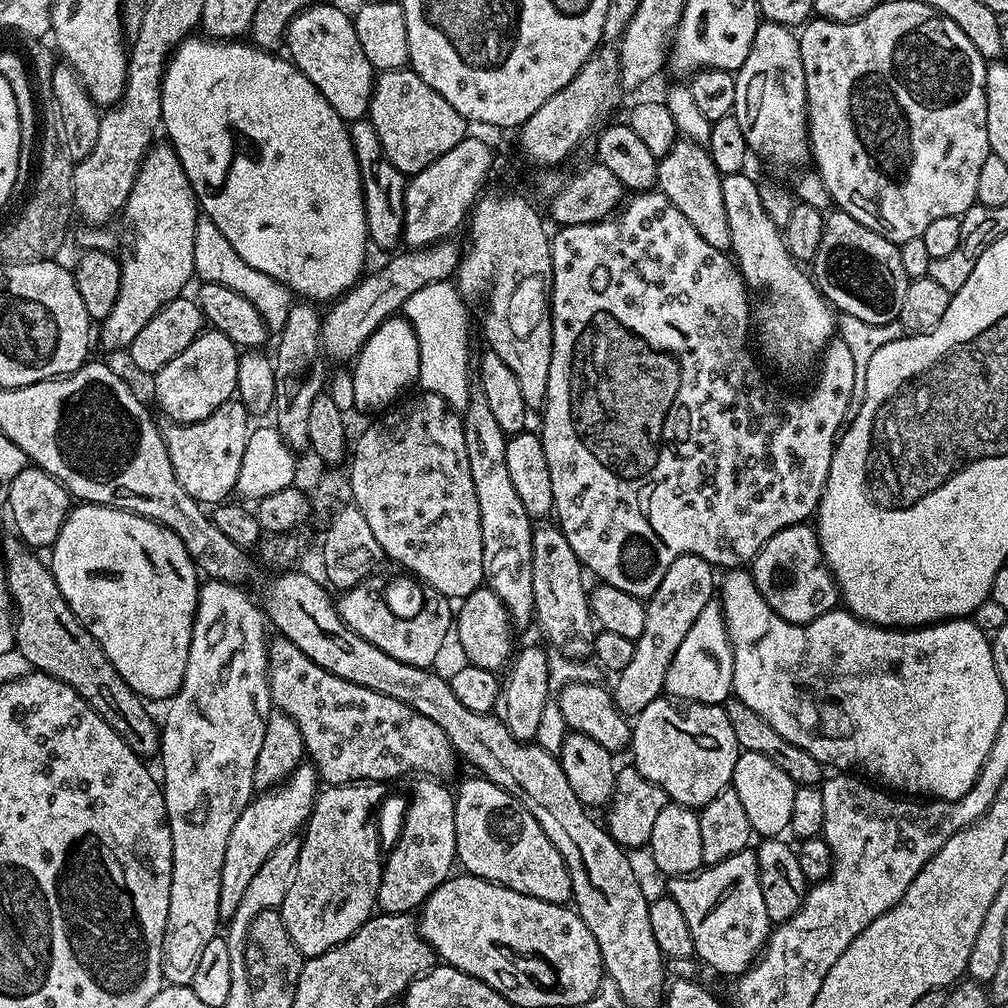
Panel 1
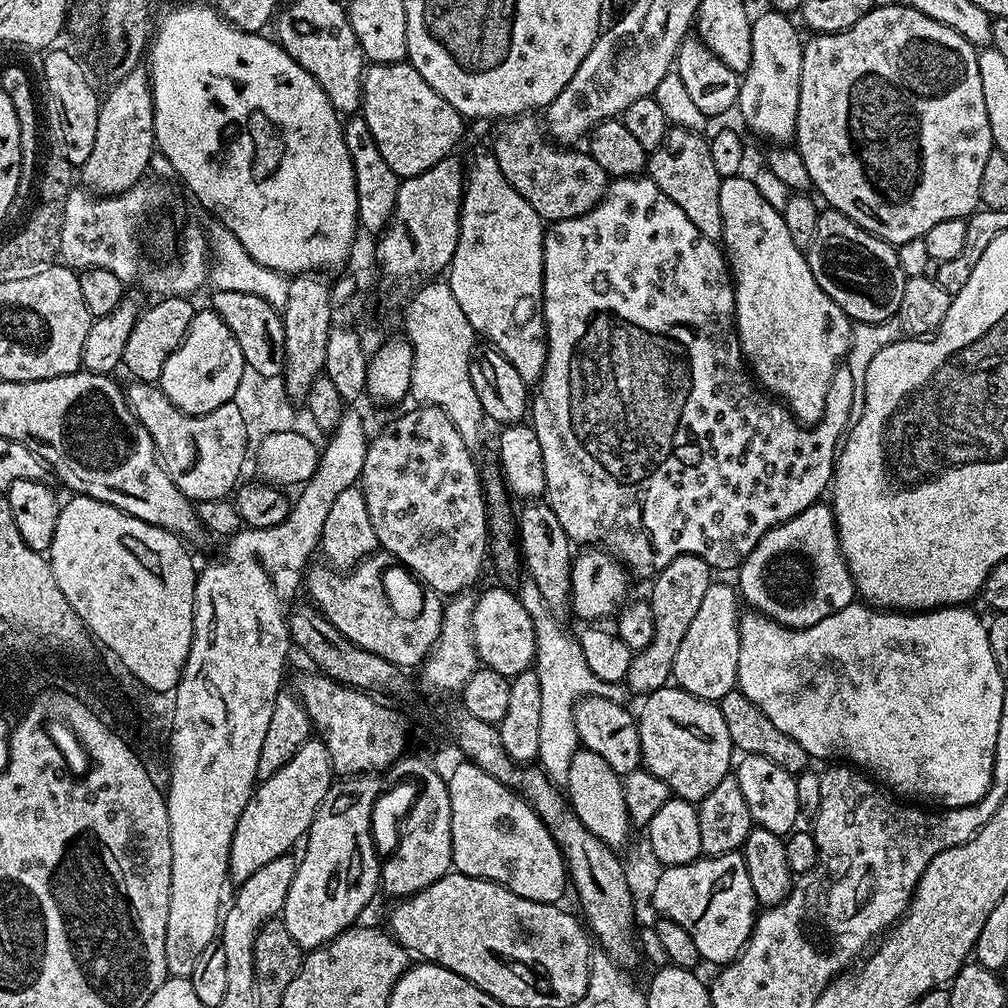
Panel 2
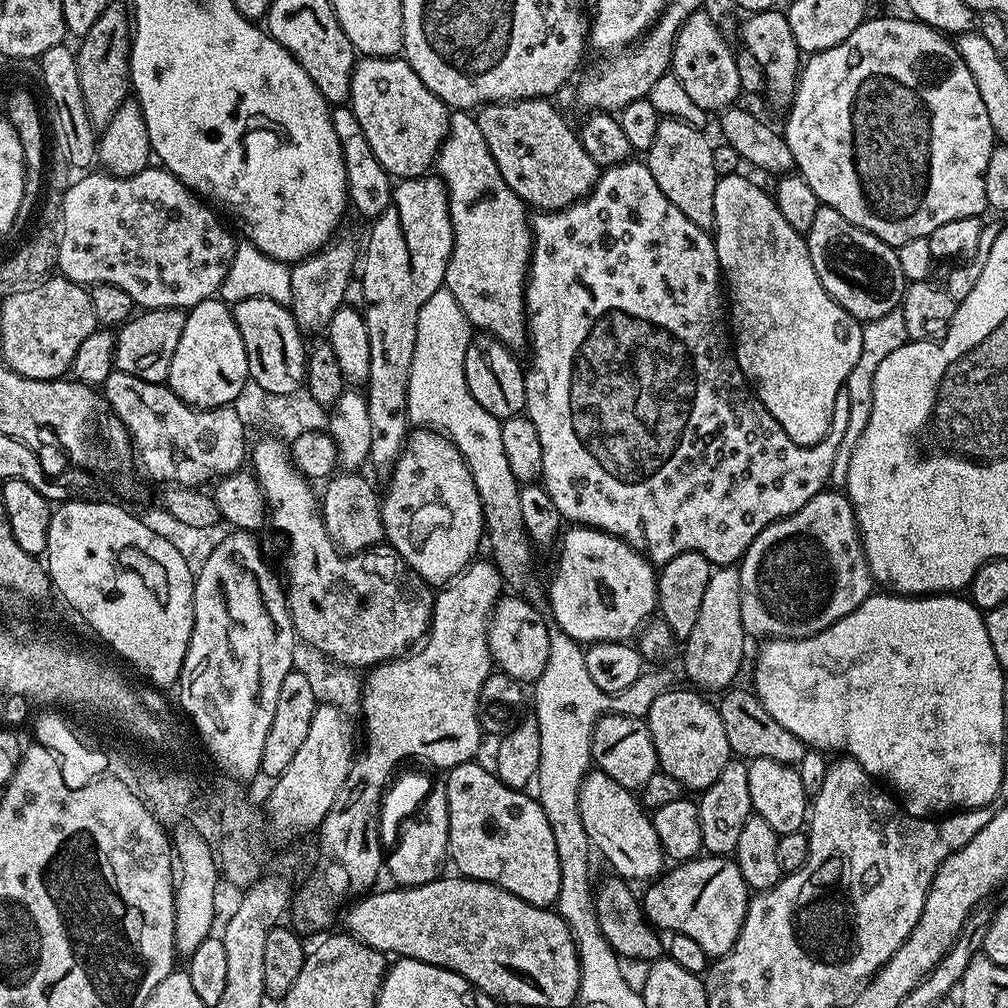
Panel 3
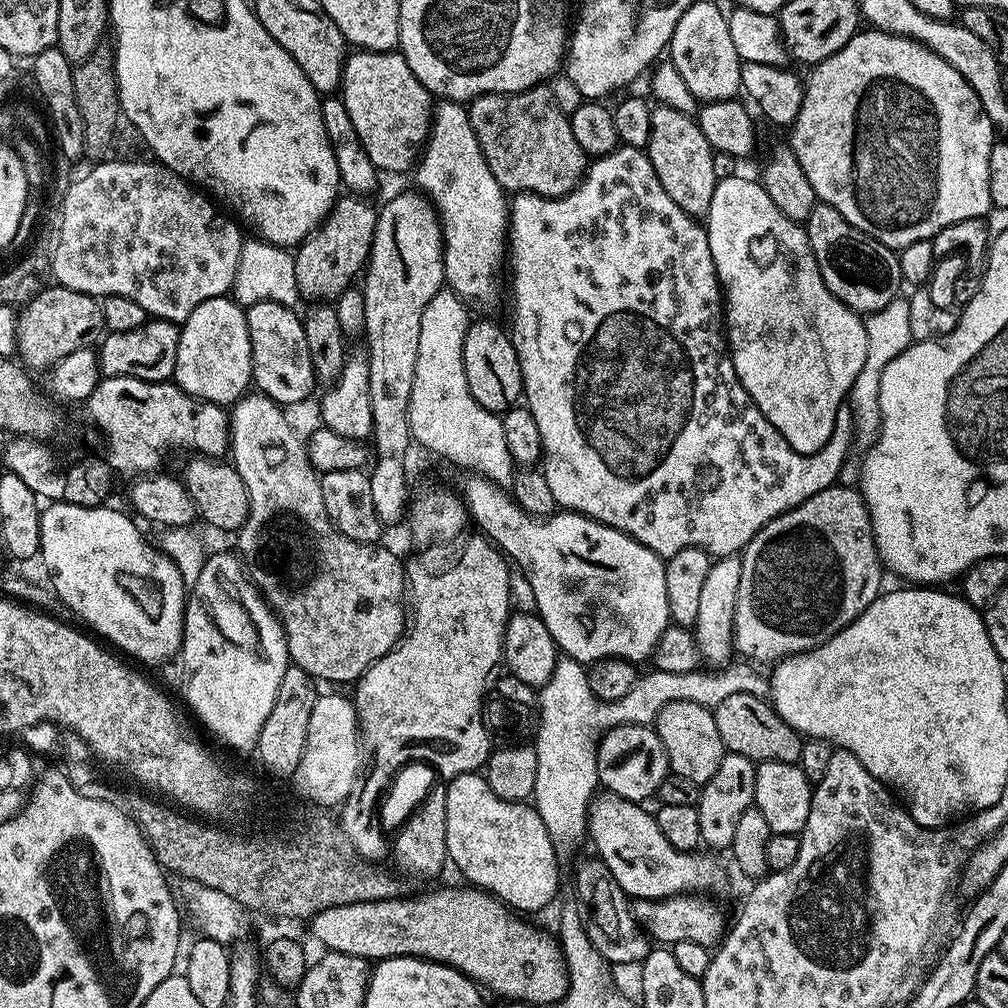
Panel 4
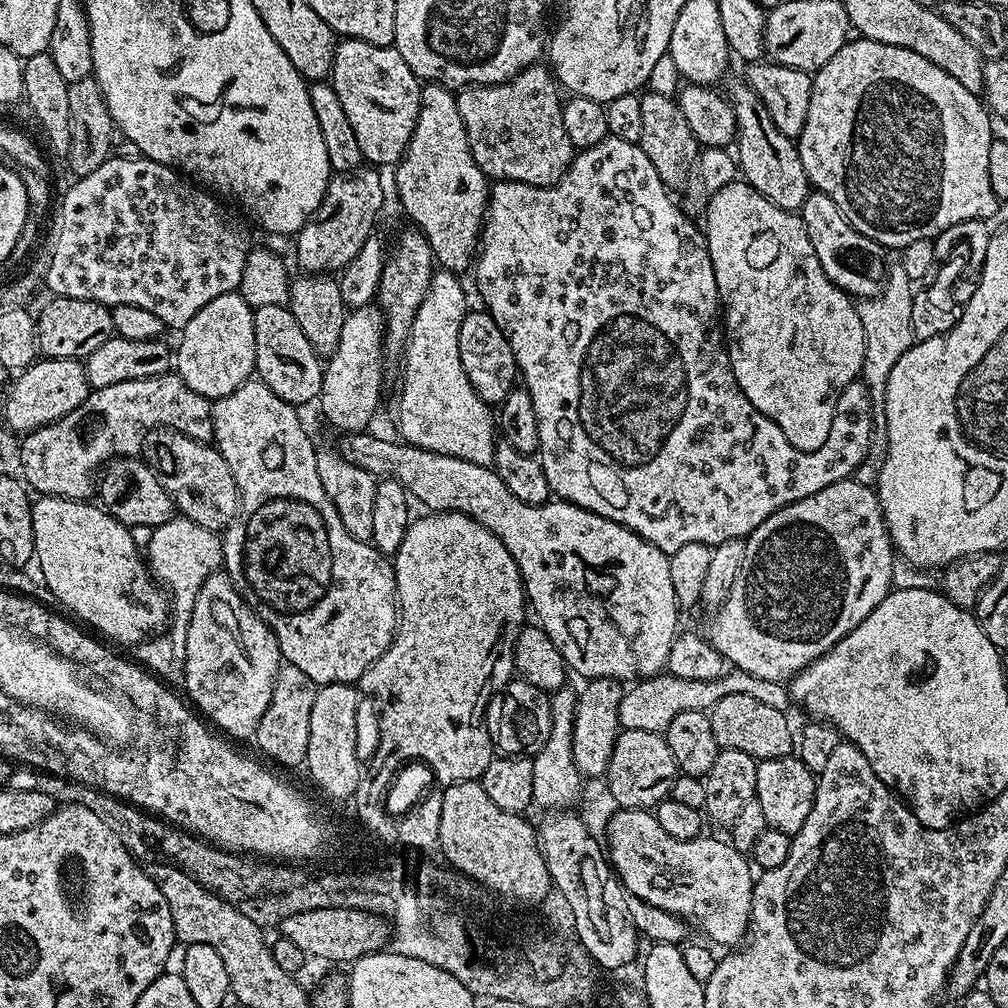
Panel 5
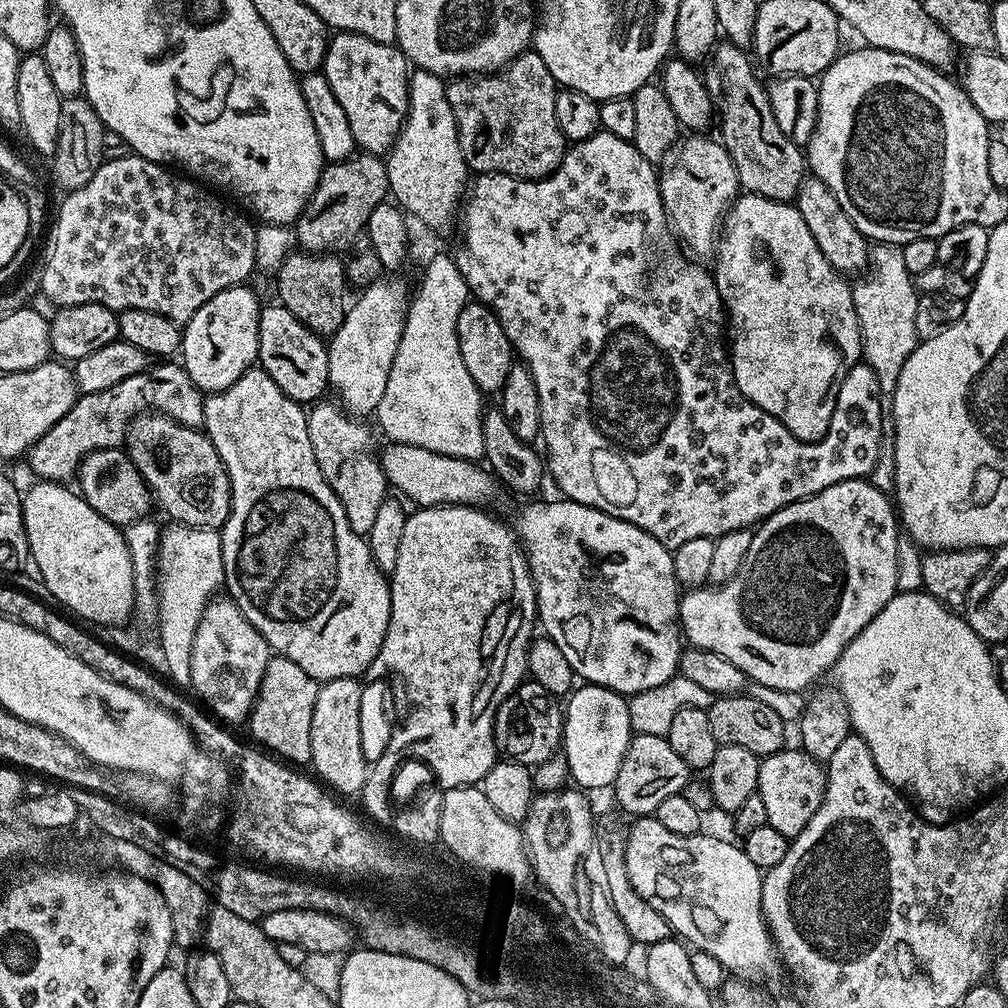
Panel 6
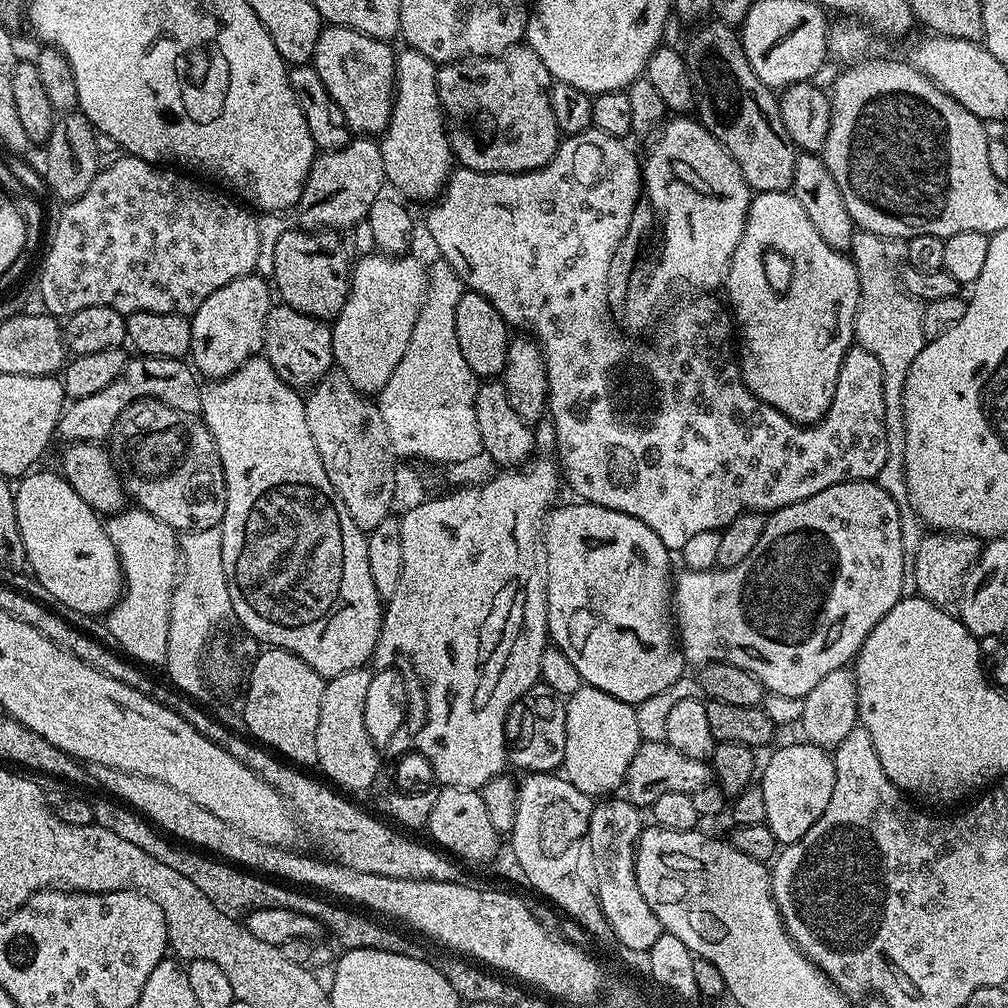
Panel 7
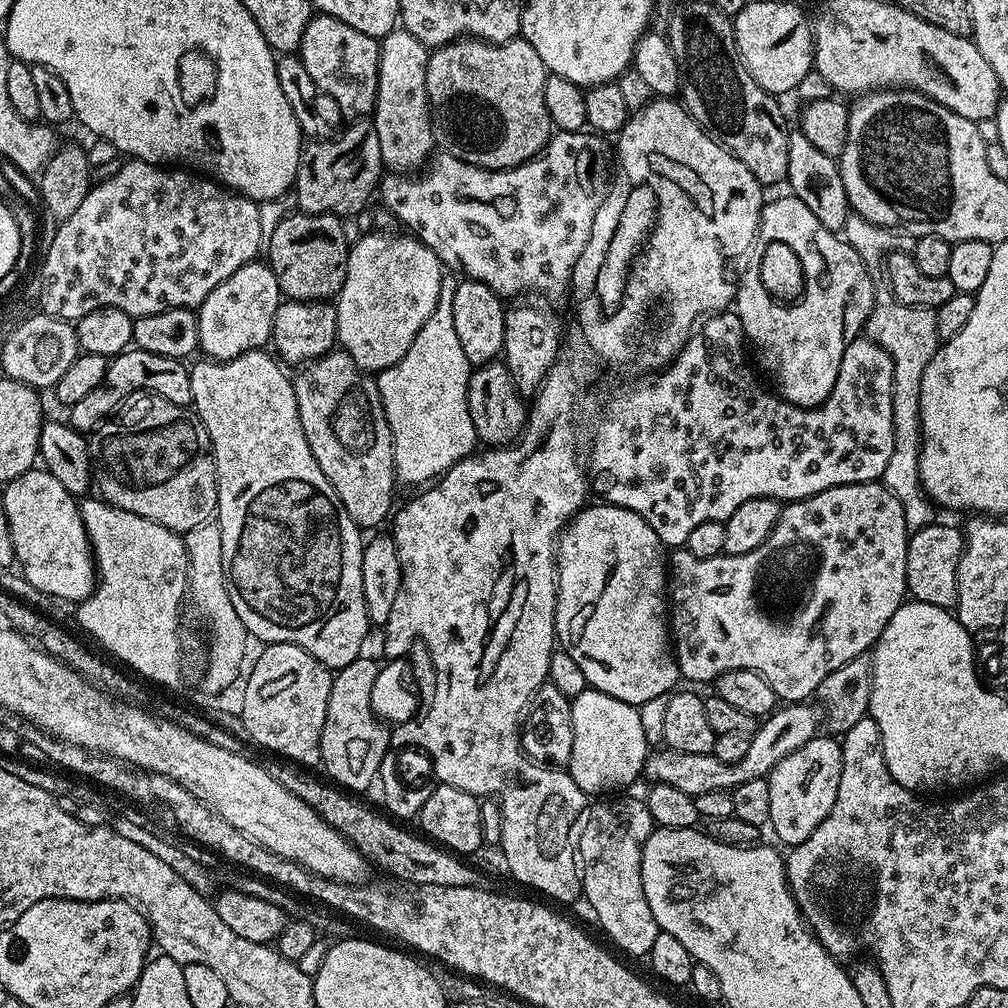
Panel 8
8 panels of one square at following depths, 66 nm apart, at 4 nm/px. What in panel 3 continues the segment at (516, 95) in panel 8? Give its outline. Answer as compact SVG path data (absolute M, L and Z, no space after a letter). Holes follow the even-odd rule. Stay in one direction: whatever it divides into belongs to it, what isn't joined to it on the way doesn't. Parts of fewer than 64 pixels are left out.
M548 98L538 100L506 100L495 104L483 105L475 113L478 130L486 138L486 146L498 166L498 174L518 194L525 205L541 212L557 212L559 208L568 208L577 200L584 199L596 184L598 169L594 158L586 154L579 135L564 121L564 116L552 105Z

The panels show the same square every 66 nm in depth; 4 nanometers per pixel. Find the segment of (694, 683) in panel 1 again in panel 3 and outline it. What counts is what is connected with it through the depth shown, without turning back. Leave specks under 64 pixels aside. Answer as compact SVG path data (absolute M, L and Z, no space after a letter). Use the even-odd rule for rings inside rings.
M713 567L710 582L706 582L706 594L702 594L702 610L698 610L698 622L694 622L694 630L690 630L688 639L682 644L684 672L697 684L693 684L697 689L724 690L736 682L736 675L744 664L744 640L746 641L741 606L739 567Z

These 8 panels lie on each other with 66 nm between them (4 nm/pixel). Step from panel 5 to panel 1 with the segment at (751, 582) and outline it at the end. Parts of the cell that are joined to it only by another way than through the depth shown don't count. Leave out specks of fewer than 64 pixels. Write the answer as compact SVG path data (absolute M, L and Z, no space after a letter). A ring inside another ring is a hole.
M808 522L778 530L778 534L774 534L774 538L770 538L770 542L766 542L766 546L762 546L760 553L750 561L750 571L762 598L766 598L770 607L791 624L813 623L819 616L837 607L840 600L840 590L836 587L836 580L828 569L828 563L824 560L816 529Z

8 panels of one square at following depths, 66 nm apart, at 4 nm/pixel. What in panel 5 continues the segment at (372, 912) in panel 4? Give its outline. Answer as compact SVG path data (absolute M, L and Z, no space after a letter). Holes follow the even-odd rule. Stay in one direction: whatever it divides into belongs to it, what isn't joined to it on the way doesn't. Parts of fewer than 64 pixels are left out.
M302 910L302 914L290 914L278 925L278 932L281 937L294 946L303 950L305 957L316 960L329 960L332 964L351 965L353 962L362 959L370 952L379 952L389 943L390 925L382 916L376 916L372 912L362 910Z

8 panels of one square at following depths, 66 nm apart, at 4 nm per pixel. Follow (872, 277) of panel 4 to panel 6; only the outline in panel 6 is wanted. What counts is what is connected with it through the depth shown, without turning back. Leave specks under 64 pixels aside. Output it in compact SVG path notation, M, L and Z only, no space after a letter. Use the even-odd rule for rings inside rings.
M805 175L798 186L794 203L806 226L810 226L810 234L814 234L814 242L818 242L818 250L822 250L826 262L830 262L830 266L834 266L836 272L844 273L845 277L859 277L865 271L866 253L870 244L856 229L854 222L846 218L846 210L842 210L842 206L838 206L838 198L830 194L830 186L826 186L826 182L822 182L817 176Z

